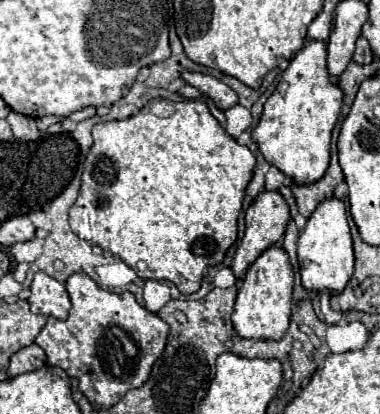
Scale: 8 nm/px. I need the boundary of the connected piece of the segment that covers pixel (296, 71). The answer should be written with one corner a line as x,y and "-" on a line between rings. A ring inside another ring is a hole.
310,39
304,49
290,59
276,91
264,103
264,111
258,127
252,131
252,139
266,161
276,165
296,183
318,181
330,163
330,139
342,101
344,91
340,85
330,81
326,67
326,43
320,39

